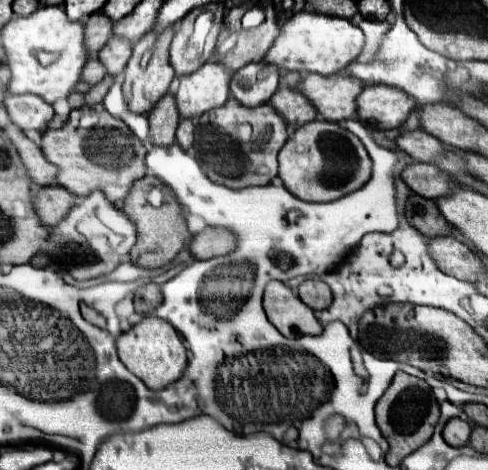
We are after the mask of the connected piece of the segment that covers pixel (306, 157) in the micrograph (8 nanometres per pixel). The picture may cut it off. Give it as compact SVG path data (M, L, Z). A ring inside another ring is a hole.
M313 120L297 128L293 138L285 142L279 152L279 178L285 188L301 200L307 202L331 202L349 192L359 190L371 176L371 158L361 144L361 140L349 130L341 128L337 122ZM335 138L335 142L333 142ZM309 172L317 172L319 182L307 180Z

